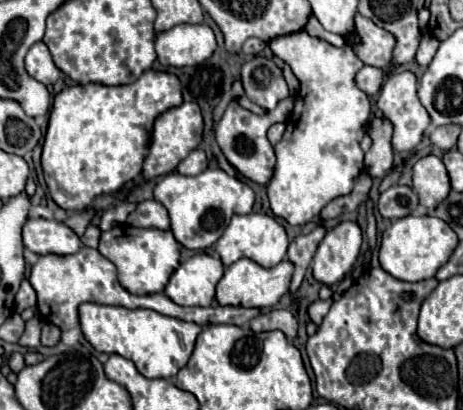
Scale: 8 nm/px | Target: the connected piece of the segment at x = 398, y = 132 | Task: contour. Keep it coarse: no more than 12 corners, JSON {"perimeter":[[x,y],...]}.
{"perimeter":[[393,72],[377,104],[393,124],[393,152],[411,152],[431,118],[417,78]]}

